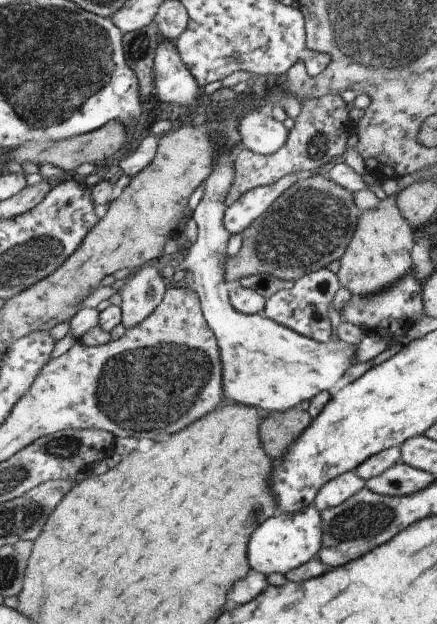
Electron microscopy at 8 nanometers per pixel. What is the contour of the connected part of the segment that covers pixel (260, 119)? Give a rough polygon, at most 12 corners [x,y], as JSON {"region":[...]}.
{"region":[[266,107],[236,119],[239,141],[258,154],[279,151],[289,130]]}

